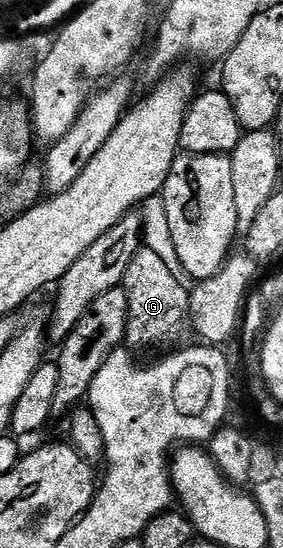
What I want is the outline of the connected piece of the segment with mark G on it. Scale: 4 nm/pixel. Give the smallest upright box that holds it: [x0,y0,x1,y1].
[121,245,190,348]

